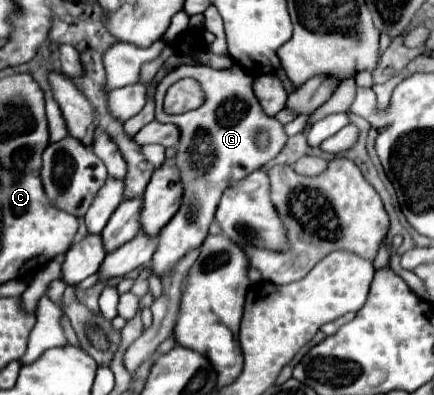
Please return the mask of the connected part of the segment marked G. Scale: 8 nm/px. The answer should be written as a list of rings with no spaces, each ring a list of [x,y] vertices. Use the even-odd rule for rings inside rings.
[[[177,66],[157,86],[155,118],[159,122],[171,122],[171,124],[179,126],[179,130],[181,130],[175,164],[181,170],[181,184],[185,188],[183,204],[181,204],[179,212],[159,232],[159,248],[151,260],[153,272],[159,278],[167,276],[187,252],[191,252],[203,244],[203,240],[209,234],[209,226],[215,218],[215,210],[217,210],[221,192],[227,186],[233,186],[235,182],[243,180],[253,170],[265,166],[271,158],[275,158],[281,152],[281,148],[287,142],[283,124],[277,118],[271,118],[261,110],[251,84],[253,84],[253,76],[247,74],[241,66],[227,68],[227,70],[215,70],[209,66]],[[187,76],[201,82],[201,86],[207,94],[205,104],[201,108],[185,112],[185,114],[177,114],[177,116],[167,114],[163,110],[163,98],[165,98],[167,88],[173,82],[187,78]],[[259,132],[269,134],[269,144],[265,148],[259,148],[255,142],[255,136]]]

